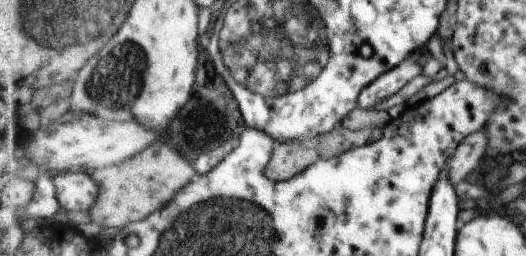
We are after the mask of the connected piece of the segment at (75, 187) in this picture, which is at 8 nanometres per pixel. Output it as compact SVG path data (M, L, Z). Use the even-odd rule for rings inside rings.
M70 171L54 175L57 198L62 209L89 211L97 202L101 188L87 171Z

